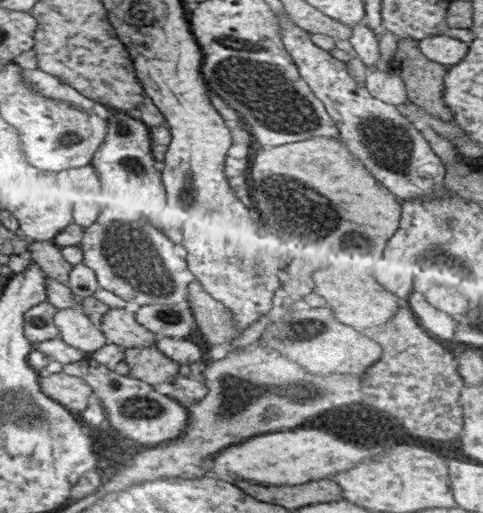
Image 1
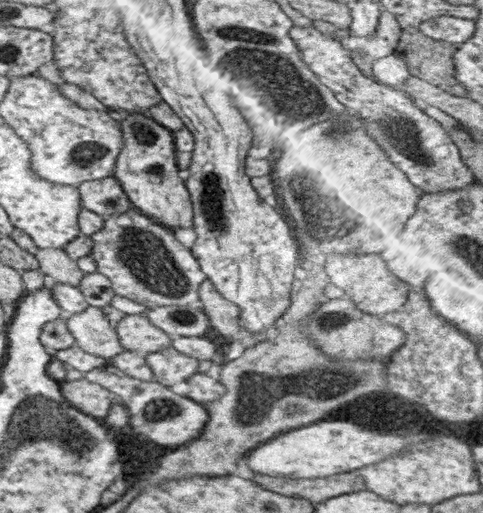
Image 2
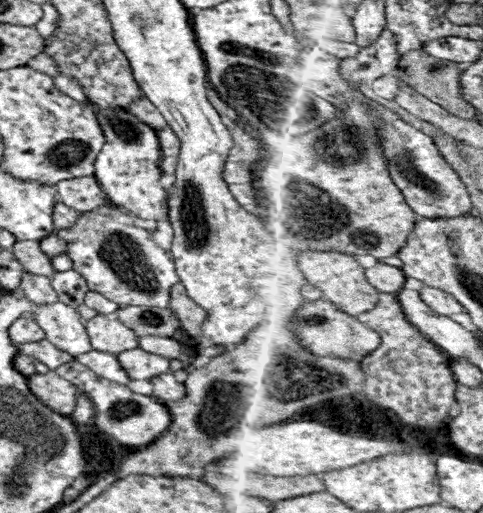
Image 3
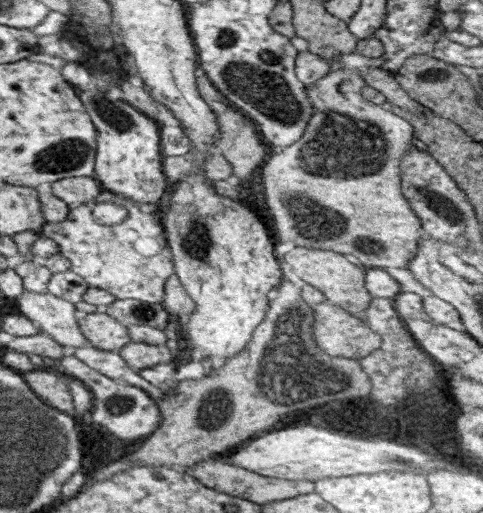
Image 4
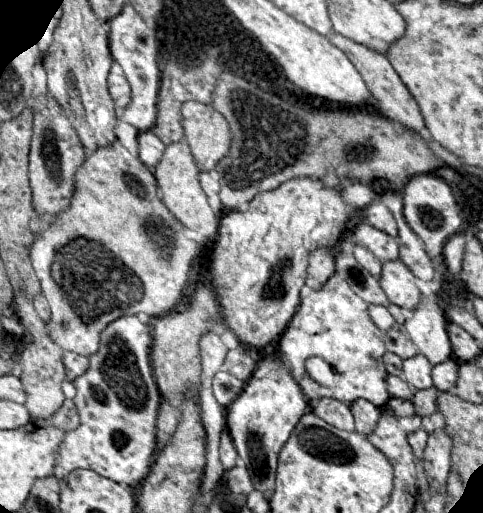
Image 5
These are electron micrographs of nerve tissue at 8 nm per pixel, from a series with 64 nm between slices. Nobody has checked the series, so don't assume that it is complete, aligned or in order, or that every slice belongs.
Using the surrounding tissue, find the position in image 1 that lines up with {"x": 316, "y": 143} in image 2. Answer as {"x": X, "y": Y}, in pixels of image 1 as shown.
{"x": 306, "y": 155}

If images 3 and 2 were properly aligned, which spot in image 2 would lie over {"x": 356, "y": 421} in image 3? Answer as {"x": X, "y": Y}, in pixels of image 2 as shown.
{"x": 387, "y": 417}

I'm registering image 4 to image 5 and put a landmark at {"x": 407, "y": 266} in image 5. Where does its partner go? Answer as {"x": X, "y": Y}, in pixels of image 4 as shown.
{"x": 105, "y": 351}

